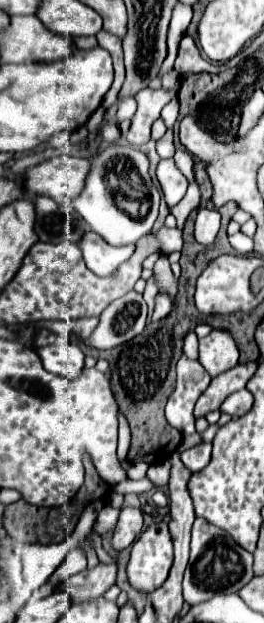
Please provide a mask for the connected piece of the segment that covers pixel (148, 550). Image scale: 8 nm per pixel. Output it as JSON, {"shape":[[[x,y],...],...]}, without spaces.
{"shape":[[[159,521],[147,527],[131,547],[127,563],[129,585],[145,595],[161,587],[173,563],[173,543],[167,523]]]}

